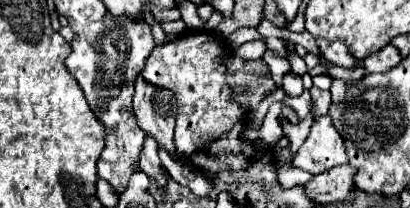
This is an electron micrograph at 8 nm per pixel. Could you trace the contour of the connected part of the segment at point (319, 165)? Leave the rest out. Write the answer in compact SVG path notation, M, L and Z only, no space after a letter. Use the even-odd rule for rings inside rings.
M321 116L313 122L307 140L293 156L293 166L311 174L321 174L341 164L347 164L343 138L335 132L331 118Z

